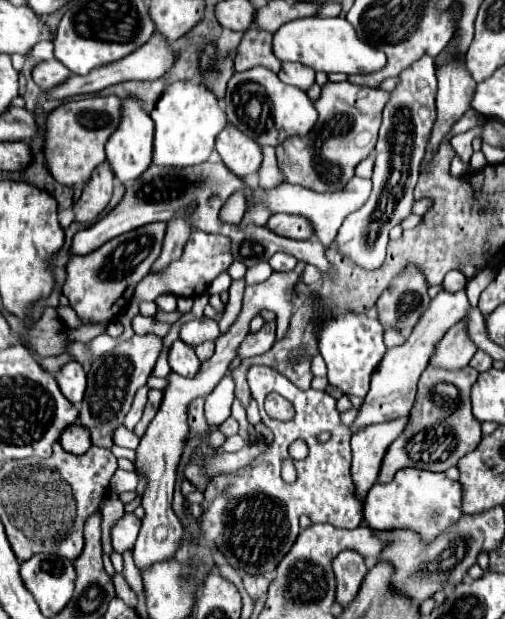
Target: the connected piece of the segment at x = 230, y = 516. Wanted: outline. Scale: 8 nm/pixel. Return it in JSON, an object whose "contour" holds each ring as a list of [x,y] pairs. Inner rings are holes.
{"contour":[[[252,366],[247,371],[247,383],[251,387],[253,399],[257,401],[257,405],[261,409],[263,423],[273,431],[275,441],[273,441],[273,445],[269,445],[267,453],[259,455],[245,469],[229,473],[229,475],[223,473],[213,479],[213,485],[209,485],[209,489],[205,491],[205,501],[203,501],[205,513],[203,513],[203,517],[199,517],[199,521],[201,521],[201,529],[205,533],[205,539],[217,545],[219,553],[225,555],[225,559],[229,561],[231,567],[241,569],[245,573],[261,573],[263,575],[263,573],[275,571],[279,561],[287,555],[287,551],[295,543],[297,533],[299,533],[299,515],[305,513],[311,517],[313,523],[331,523],[333,527],[341,527],[341,529],[359,527],[363,517],[361,517],[361,501],[355,497],[355,483],[351,479],[351,447],[349,447],[351,429],[341,423],[339,411],[335,407],[335,399],[323,391],[313,391],[313,389],[299,391],[285,376],[268,366]],[[271,391],[281,393],[285,399],[289,399],[295,405],[295,417],[291,421],[277,421],[277,419],[271,419],[269,415],[265,415],[263,399]],[[321,431],[331,433],[329,443],[317,441],[317,433],[321,433]],[[295,439],[307,441],[309,455],[303,461],[293,461],[295,469],[297,469],[297,481],[293,485],[289,485],[281,479],[281,461],[291,459],[287,447]]]}

